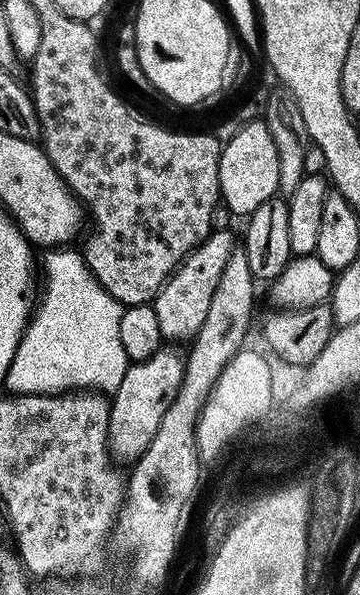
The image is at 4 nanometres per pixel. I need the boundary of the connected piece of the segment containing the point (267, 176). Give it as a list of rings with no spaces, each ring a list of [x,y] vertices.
[[[263,118],[244,125],[223,144],[218,165],[220,197],[234,214],[247,217],[268,199],[277,198],[279,187],[278,148]]]

